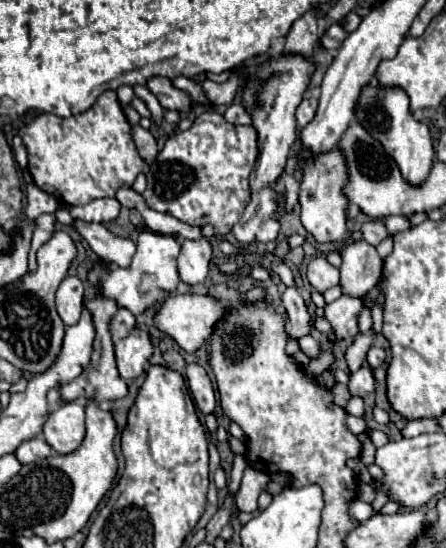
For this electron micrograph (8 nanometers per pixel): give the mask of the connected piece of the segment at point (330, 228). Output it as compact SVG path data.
M331 150L325 152L321 156L315 156L313 160L301 164L303 170L303 178L301 178L301 192L299 192L299 204L301 204L301 220L303 226L309 234L313 234L313 238L321 244L325 242L359 242L361 240L361 232L357 232L357 236L351 236L351 232L347 230L345 224L345 208L347 208L347 200L345 196L341 196L341 188L345 186L345 160L341 160L341 152Z

